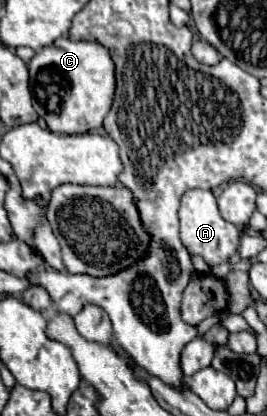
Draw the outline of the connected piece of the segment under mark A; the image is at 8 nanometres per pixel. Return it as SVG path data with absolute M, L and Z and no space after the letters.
M201 188L187 190L181 196L179 220L181 220L181 242L185 244L185 248L191 254L199 254L209 266L217 266L217 264L229 260L237 252L237 248L239 248L239 228L221 218L213 192L201 190Z

